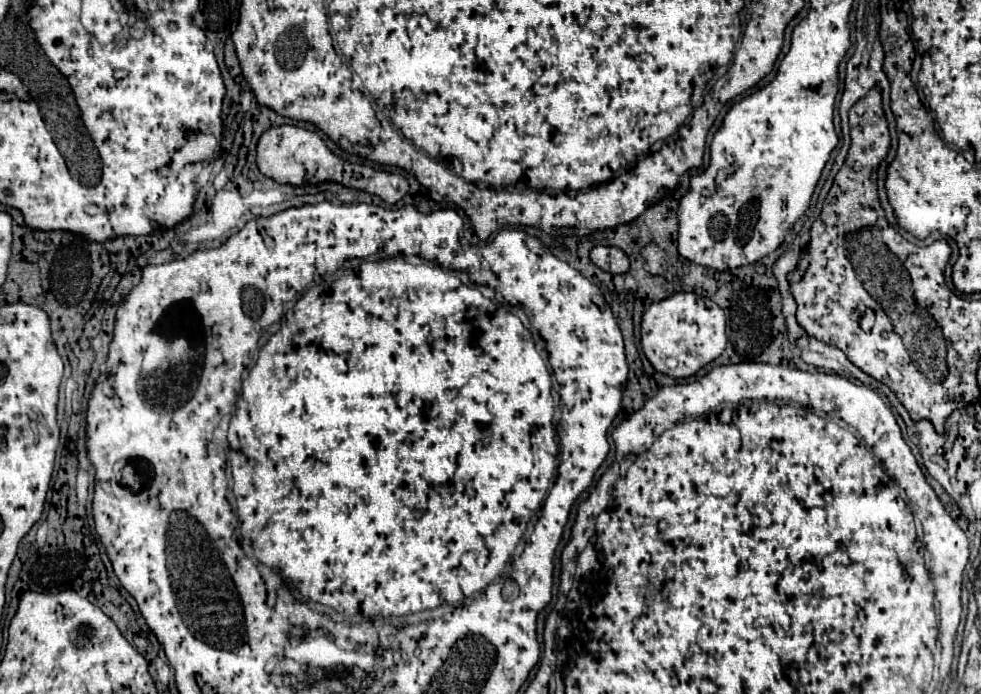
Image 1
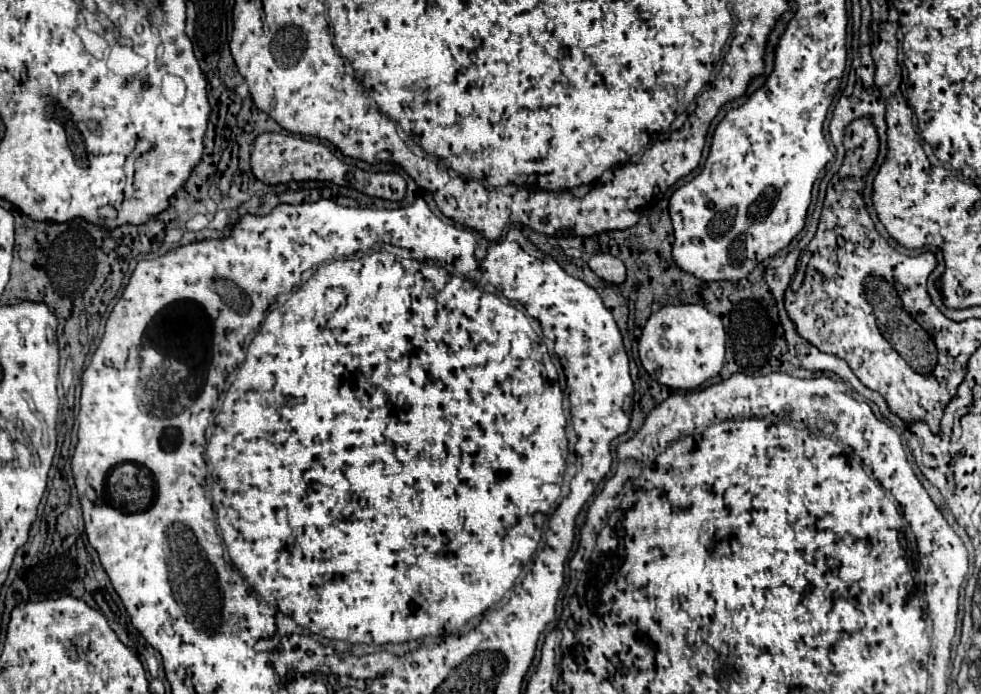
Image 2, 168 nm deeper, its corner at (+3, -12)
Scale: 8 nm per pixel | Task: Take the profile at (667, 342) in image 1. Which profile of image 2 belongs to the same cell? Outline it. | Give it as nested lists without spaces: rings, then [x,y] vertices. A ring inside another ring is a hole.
[[[664,305],[650,315],[640,337],[640,361],[648,375],[672,389],[692,389],[720,373],[724,365],[726,333],[720,317],[702,305]]]

